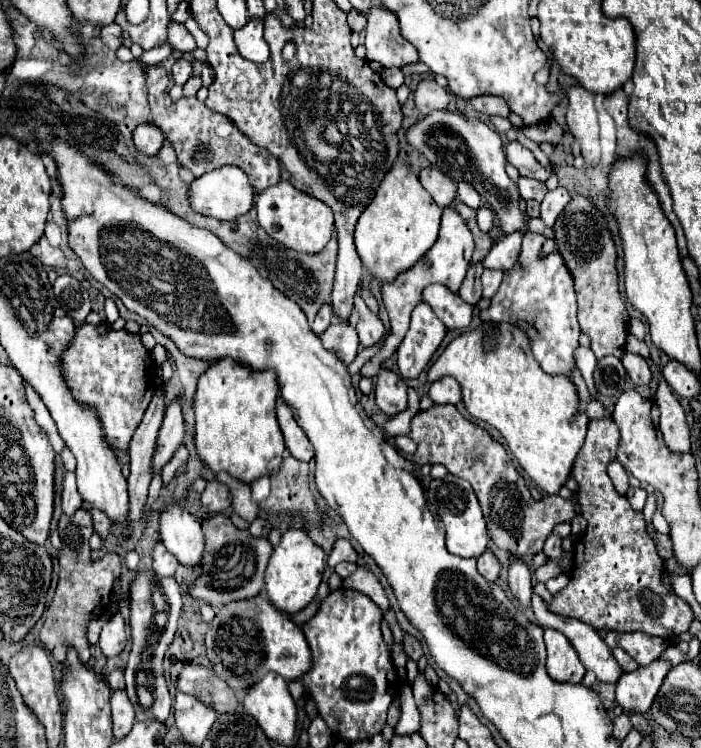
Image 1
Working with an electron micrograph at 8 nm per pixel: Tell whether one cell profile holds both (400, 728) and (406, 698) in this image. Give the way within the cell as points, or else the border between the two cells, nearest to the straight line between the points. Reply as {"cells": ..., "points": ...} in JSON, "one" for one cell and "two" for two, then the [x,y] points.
{"cells":"one","points":[[403,725]]}

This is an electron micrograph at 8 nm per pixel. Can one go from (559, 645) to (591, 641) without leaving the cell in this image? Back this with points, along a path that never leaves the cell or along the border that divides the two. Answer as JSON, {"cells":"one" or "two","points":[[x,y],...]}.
{"cells":"two","points":[[544,629],[558,630],[561,634],[564,634],[565,638],[575,647],[586,671]]}

